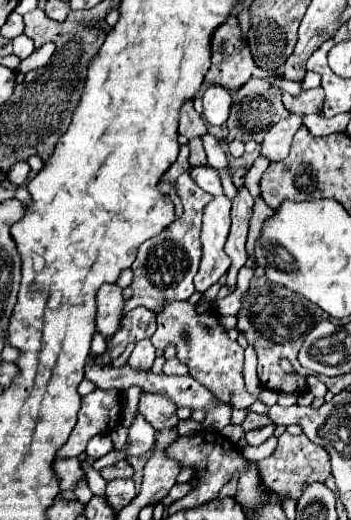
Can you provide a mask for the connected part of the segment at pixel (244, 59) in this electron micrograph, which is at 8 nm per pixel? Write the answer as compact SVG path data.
M230 16L226 20L226 24L222 24L214 36L212 36L212 66L206 74L206 82L208 84L216 84L216 86L222 86L230 92L236 92L240 86L244 86L250 78L271 78L272 86L274 88L280 88L284 92L288 92L293 96L298 96L302 92L303 88L300 82L290 81L285 78L280 79L274 76L273 71L262 70L254 64L252 60L252 54L248 50L248 42L246 38L242 36L242 30L240 30L240 24L238 24L238 18Z

